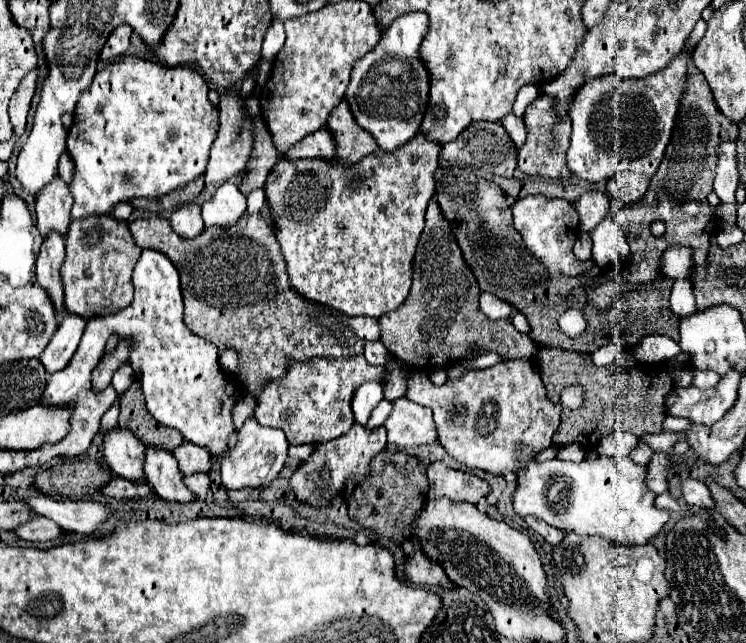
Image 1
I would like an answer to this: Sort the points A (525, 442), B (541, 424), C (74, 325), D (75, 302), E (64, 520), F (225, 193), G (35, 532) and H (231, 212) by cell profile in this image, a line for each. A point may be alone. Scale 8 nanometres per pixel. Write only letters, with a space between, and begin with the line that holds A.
A B
C
D
E
F H
G

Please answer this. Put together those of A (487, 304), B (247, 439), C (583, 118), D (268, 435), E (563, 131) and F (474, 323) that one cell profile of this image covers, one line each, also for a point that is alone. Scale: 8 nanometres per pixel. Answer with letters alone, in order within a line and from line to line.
A
B D
C
E
F

